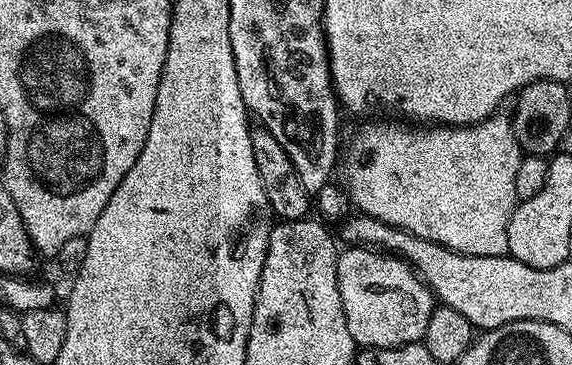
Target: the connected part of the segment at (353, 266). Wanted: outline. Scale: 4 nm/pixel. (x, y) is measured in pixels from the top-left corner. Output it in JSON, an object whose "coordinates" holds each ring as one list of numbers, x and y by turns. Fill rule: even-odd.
{"coordinates":[[364,245,345,247,337,255,337,278,339,279,339,295,343,299,343,315,347,315,347,331,351,331,351,339,358,347,366,349,390,349,391,347,399,347,400,345,416,345,424,338,429,316,433,314,435,308,435,298,429,286,414,273,408,261,394,254,379,249,371,249]]}

